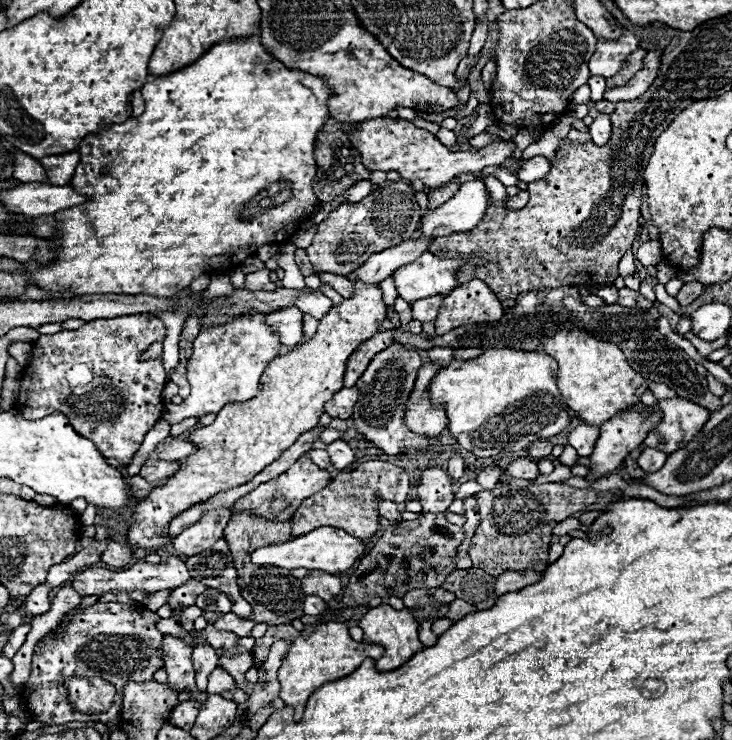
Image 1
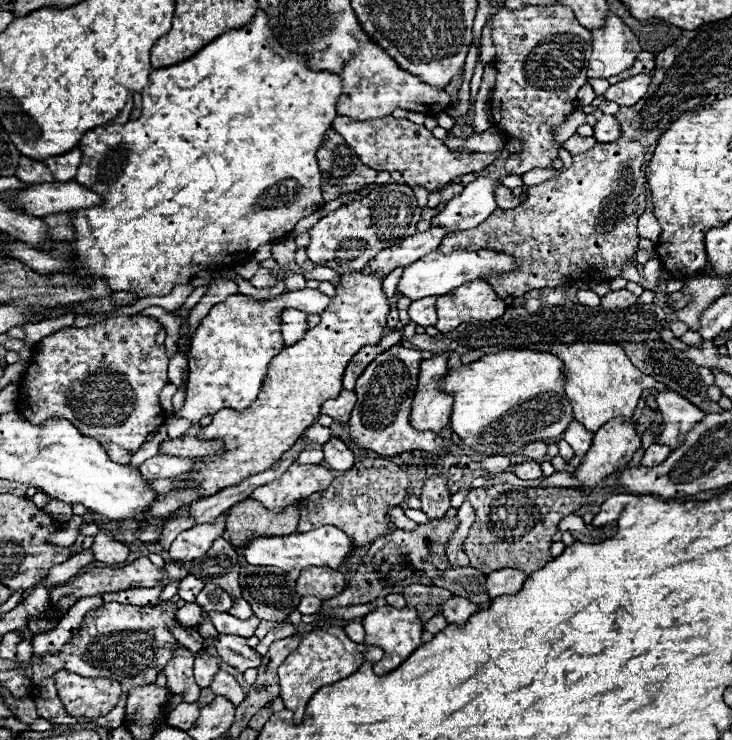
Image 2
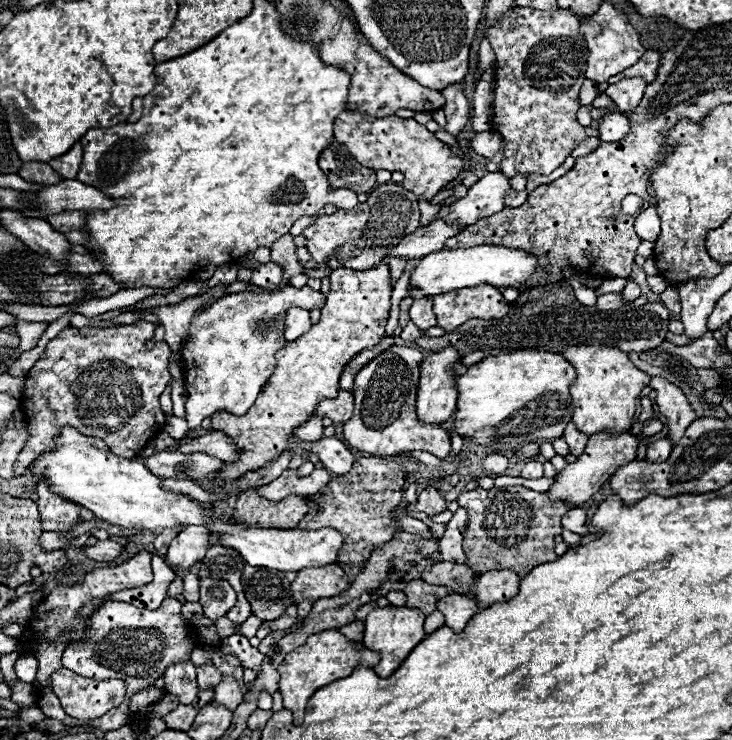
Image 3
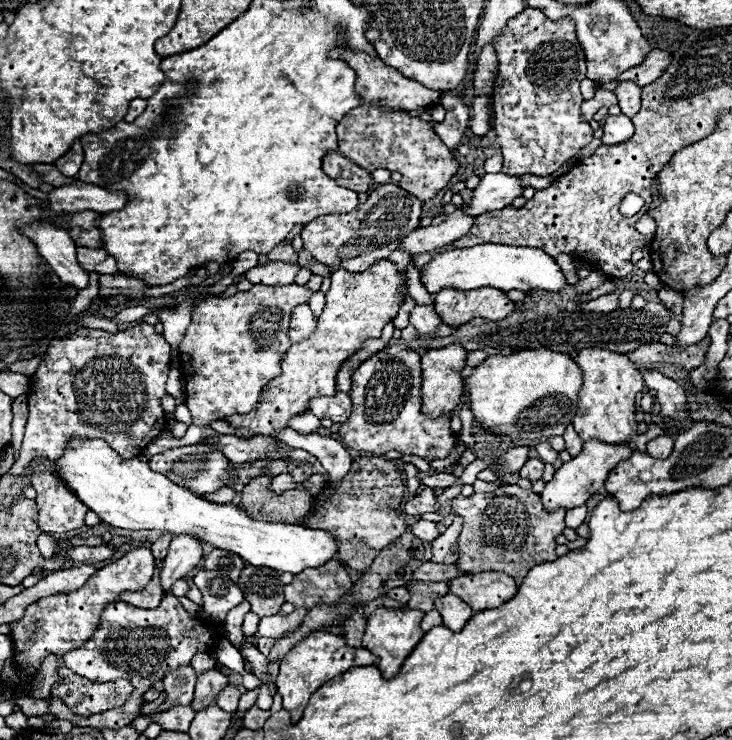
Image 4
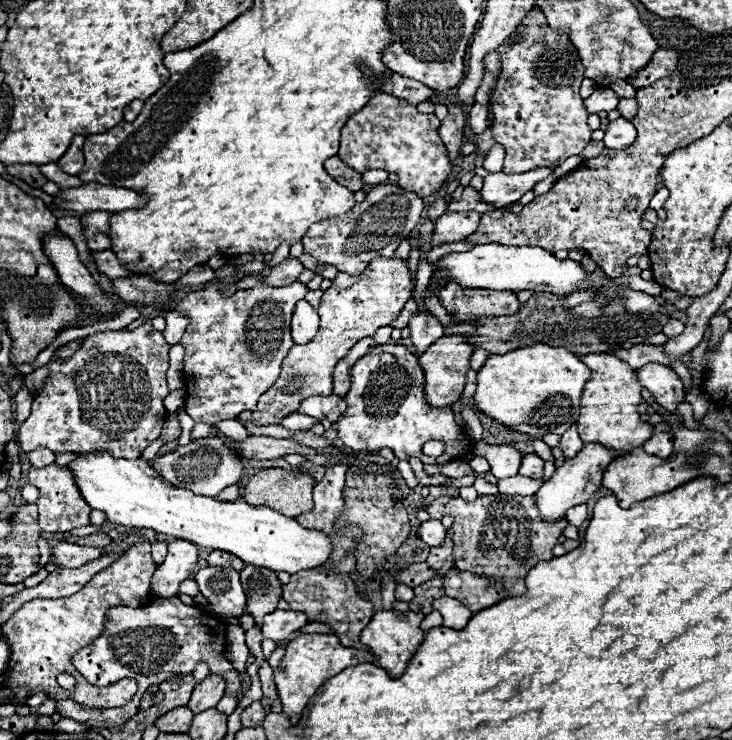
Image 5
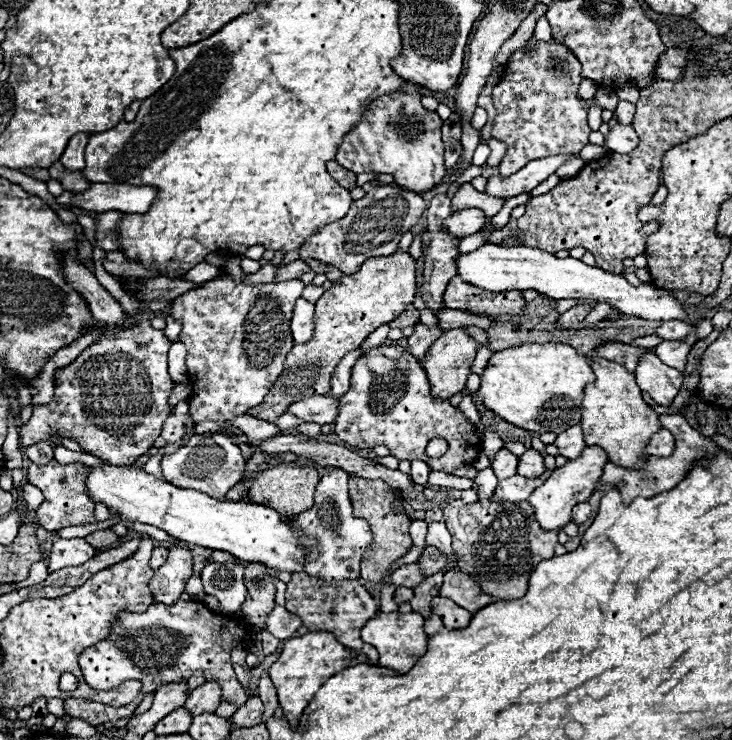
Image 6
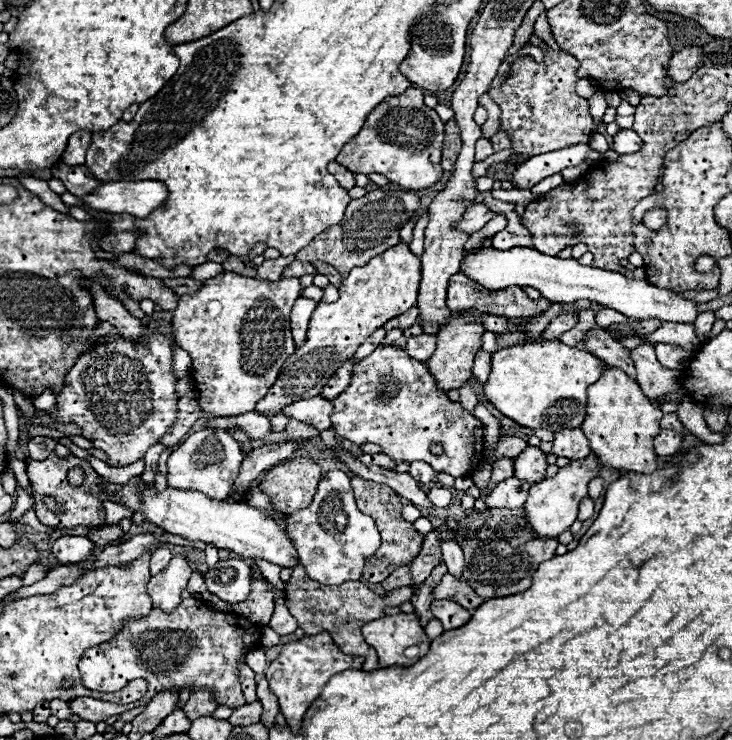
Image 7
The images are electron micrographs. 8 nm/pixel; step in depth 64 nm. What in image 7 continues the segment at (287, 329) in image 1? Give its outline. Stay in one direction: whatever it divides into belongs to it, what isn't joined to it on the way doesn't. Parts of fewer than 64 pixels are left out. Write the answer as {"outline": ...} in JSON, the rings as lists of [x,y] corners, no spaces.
{"outline":[[[298,298],[292,306],[292,314],[290,314],[290,322],[292,322],[292,336],[296,346],[302,346],[306,340],[306,332],[308,332],[308,324],[310,324],[310,316],[316,310],[318,302],[310,300],[310,298]]]}

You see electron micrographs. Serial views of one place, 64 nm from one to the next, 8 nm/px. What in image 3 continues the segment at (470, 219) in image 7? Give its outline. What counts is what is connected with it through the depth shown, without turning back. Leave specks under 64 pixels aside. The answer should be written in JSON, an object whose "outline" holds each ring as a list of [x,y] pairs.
{"outline":[[[442,218],[434,220],[426,228],[418,228],[416,232],[402,238],[402,242],[388,252],[388,256],[402,256],[406,260],[410,258],[424,258],[426,254],[432,254],[436,250],[442,250],[448,238],[454,238],[464,226],[450,224]]]}

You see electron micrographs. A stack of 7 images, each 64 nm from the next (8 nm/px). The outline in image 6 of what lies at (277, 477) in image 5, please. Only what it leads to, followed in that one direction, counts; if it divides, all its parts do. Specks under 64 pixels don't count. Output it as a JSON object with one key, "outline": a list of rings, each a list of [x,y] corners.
{"outline":[[[294,462],[288,466],[286,464],[274,466],[274,468],[268,468],[266,472],[260,472],[252,480],[252,486],[248,488],[248,498],[252,502],[264,502],[266,506],[280,510],[280,514],[284,514],[284,516],[296,516],[312,506],[312,498],[314,498],[314,490],[316,490],[318,480],[320,478],[318,478],[316,468],[312,468],[308,464]]]}

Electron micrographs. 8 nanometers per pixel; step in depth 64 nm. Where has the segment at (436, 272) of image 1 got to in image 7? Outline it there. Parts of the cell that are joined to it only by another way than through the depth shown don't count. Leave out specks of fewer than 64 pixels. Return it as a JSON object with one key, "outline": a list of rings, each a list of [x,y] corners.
{"outline":[[[492,246],[466,256],[462,260],[462,270],[488,290],[502,290],[508,286],[532,286],[550,302],[574,302],[580,298],[604,304],[624,316],[634,316],[640,320],[658,318],[662,322],[682,322],[692,324],[698,316],[696,302],[686,300],[680,292],[668,288],[656,288],[648,280],[630,280],[620,272],[608,272],[594,266],[582,266],[578,260],[562,260],[558,256],[546,256],[534,248],[510,248],[496,250]]]}

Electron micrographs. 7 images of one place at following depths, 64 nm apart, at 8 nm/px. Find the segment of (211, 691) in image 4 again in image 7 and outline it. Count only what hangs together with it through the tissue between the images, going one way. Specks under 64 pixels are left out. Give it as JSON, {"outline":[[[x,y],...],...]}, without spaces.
{"outline":[[[198,690],[198,692],[194,692],[190,696],[190,700],[186,702],[186,706],[182,710],[186,712],[186,716],[190,720],[196,720],[196,718],[200,718],[204,714],[212,714],[216,708],[218,708],[218,704],[214,702],[212,694],[206,692],[206,690]]]}

